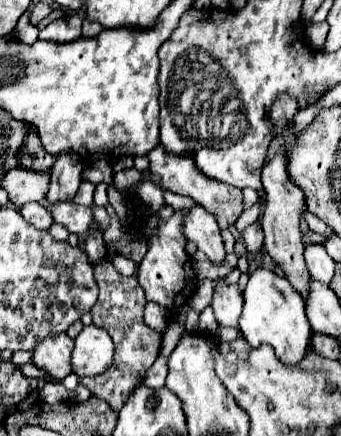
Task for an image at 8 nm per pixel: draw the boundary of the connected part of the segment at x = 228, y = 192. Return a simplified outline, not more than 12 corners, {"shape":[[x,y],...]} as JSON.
{"shape":[[148,154],[164,190],[194,198],[222,230],[242,214],[242,190],[206,178],[190,156]]}

